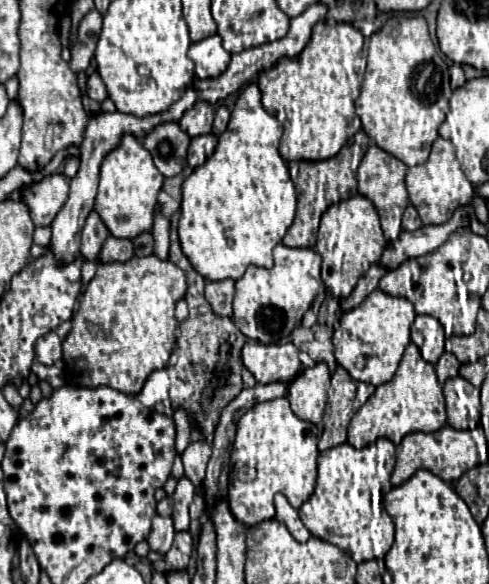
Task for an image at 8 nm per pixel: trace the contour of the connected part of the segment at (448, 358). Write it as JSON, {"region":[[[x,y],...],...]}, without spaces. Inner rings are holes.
{"region":[[[443,353],[435,365],[435,371],[437,371],[437,377],[439,377],[439,383],[443,385],[447,379],[451,377],[457,377],[459,375],[459,367],[461,363],[457,361],[457,357],[453,353]]]}

